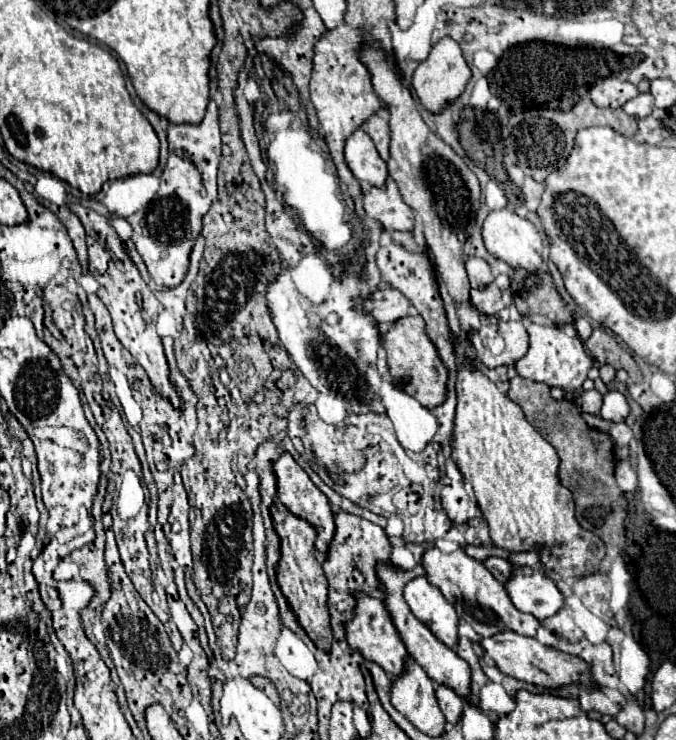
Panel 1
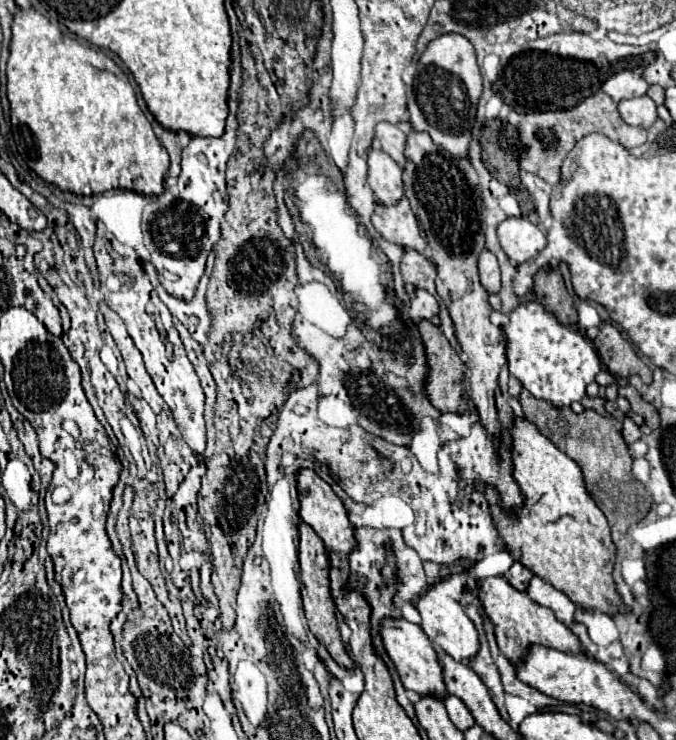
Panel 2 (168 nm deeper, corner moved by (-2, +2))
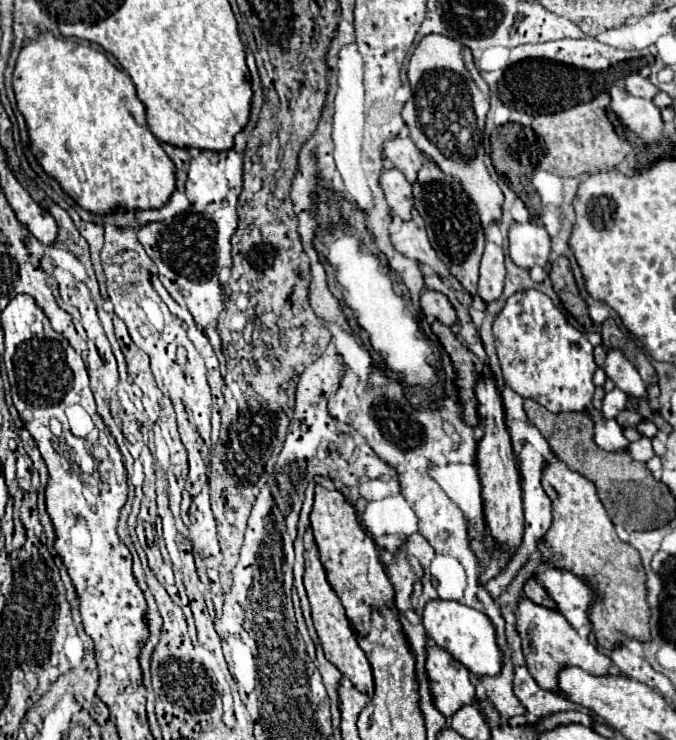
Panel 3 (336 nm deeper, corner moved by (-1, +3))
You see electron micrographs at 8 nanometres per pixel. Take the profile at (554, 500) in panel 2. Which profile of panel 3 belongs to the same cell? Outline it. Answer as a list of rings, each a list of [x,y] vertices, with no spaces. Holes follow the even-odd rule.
[[[557,460],[553,464],[545,464],[541,486],[551,498],[553,522],[547,534],[537,542],[537,550],[549,566],[573,572],[595,590],[597,600],[589,608],[589,620],[597,642],[603,648],[613,648],[613,644],[617,644],[623,636],[649,640],[649,606],[645,600],[645,582],[639,554],[625,542],[621,548],[621,540],[595,492],[593,482],[571,470],[565,462]]]

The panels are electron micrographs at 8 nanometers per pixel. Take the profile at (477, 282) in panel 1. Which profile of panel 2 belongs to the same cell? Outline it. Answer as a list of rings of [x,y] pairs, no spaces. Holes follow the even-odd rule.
[[[484,251],[478,259],[478,271],[480,281],[488,293],[500,293],[500,267],[496,261],[496,255],[490,251]]]

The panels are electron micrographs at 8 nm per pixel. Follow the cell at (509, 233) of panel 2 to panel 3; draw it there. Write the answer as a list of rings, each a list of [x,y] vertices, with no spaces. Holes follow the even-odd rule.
[[[525,222],[509,228],[509,256],[517,266],[547,266],[549,248],[549,234],[541,224]]]

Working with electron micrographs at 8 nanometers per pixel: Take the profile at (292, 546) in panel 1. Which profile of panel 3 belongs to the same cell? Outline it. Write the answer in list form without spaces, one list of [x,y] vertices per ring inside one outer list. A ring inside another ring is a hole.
[[[311,530],[305,532],[305,576],[303,576],[303,582],[305,582],[305,590],[307,590],[307,596],[309,596],[309,604],[311,604],[313,624],[315,624],[317,636],[321,640],[325,658],[329,662],[333,662],[339,668],[339,672],[355,684],[355,688],[359,688],[365,694],[373,694],[371,666],[369,666],[369,662],[365,658],[365,652],[359,648],[359,644],[357,644],[357,640],[353,636],[353,630],[349,626],[349,620],[345,616],[345,608],[343,608],[341,600],[337,598],[335,590],[331,588],[331,584],[327,580],[327,574],[325,574],[325,568],[323,568],[323,564],[319,560],[317,544],[313,540]]]

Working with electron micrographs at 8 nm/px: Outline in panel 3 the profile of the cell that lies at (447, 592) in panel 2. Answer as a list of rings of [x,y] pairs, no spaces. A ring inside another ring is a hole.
[[[431,600],[423,612],[423,626],[427,634],[441,644],[455,660],[459,660],[467,670],[477,676],[495,676],[501,670],[501,650],[495,642],[495,628],[491,620],[469,606],[463,606],[455,600]]]

